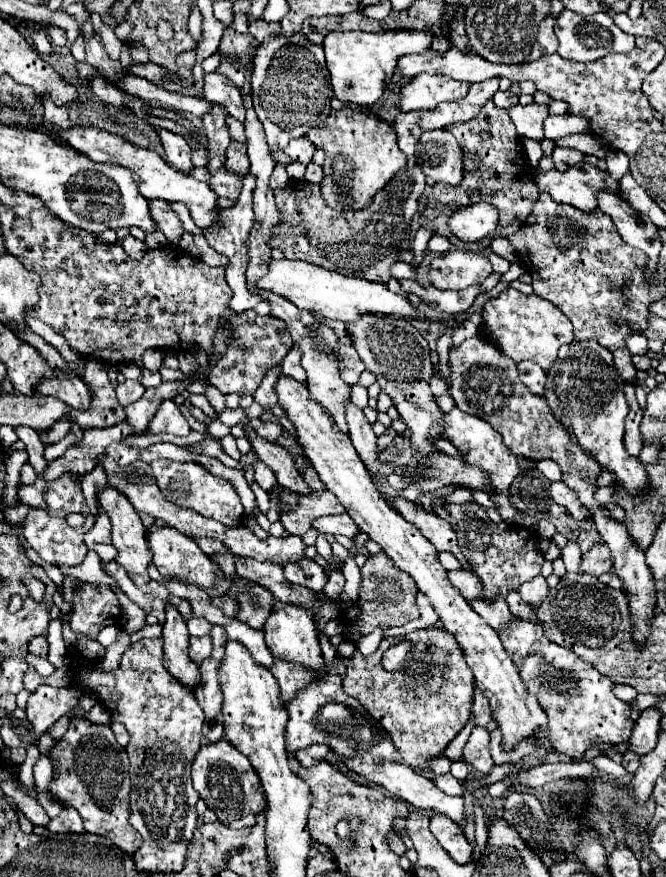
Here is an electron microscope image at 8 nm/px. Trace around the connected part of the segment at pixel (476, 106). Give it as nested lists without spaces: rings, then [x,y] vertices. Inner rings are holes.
[[[494,77],[492,79],[474,83],[468,91],[468,95],[460,101],[452,101],[452,103],[444,103],[444,105],[438,105],[436,109],[424,109],[424,111],[412,111],[412,113],[400,113],[396,117],[396,123],[394,123],[394,131],[398,135],[398,147],[400,151],[404,151],[408,155],[408,159],[412,157],[412,151],[414,151],[414,145],[418,143],[420,135],[424,131],[432,131],[432,129],[444,129],[446,125],[450,123],[456,123],[456,121],[466,121],[466,119],[472,119],[482,107],[486,104],[488,99],[492,99],[494,93],[499,89],[500,78]]]

